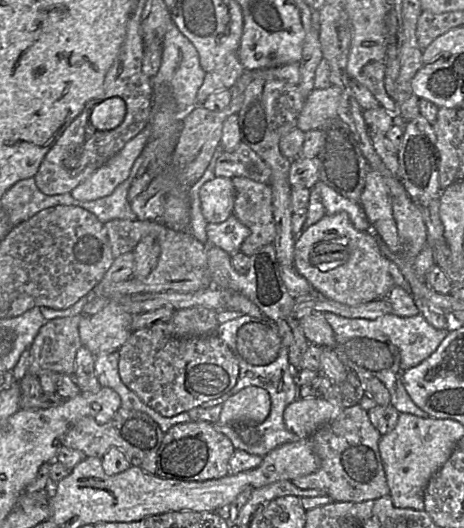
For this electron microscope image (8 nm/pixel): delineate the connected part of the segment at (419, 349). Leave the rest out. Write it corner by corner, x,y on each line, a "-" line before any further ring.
324,313
334,331
335,345
332,348
347,371
358,374
363,383
371,377
378,378
391,395
391,404
400,413
428,418
407,393
402,377
405,371
427,359
448,334
448,330
436,329
419,313
412,317
401,317
393,313
375,320
345,318
333,313

